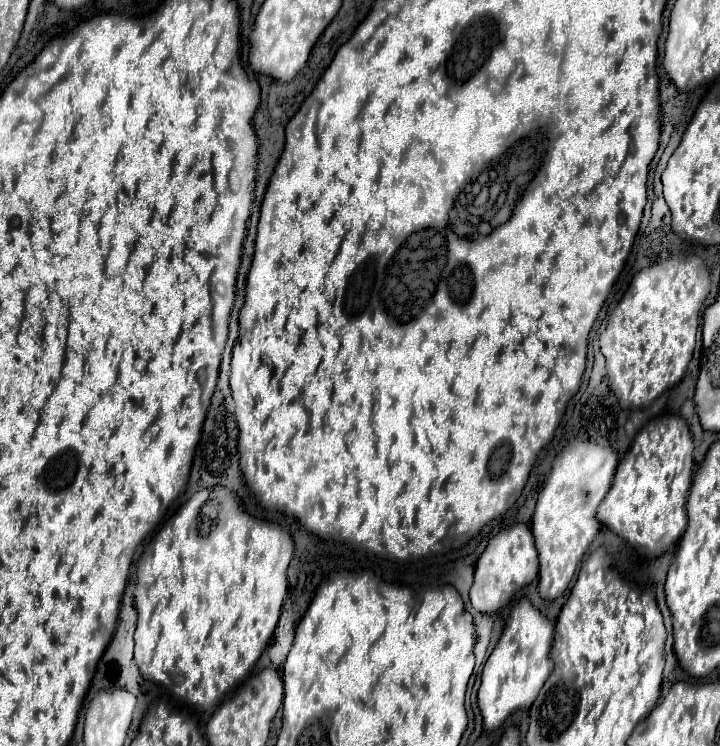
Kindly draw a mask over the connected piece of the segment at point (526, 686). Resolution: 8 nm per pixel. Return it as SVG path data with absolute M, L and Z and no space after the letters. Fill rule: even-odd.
M526 597L516 601L510 609L510 617L504 625L502 637L484 663L482 685L478 689L478 705L484 717L484 729L498 729L504 719L522 707L530 707L552 673L550 649L554 643L554 623L548 621Z

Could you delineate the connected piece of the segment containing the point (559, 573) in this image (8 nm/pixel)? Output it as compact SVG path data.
M580 439L568 441L566 447L556 455L554 465L538 493L536 511L532 517L532 533L536 537L536 549L540 555L538 589L544 599L554 601L566 591L580 559L594 541L600 529L596 511L600 501L610 491L618 461L620 457L612 447Z

